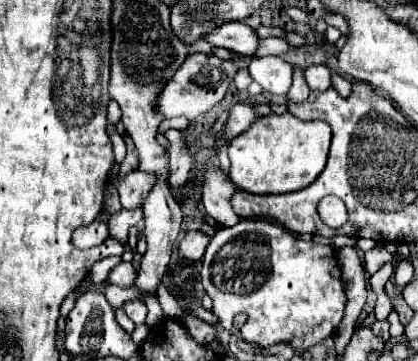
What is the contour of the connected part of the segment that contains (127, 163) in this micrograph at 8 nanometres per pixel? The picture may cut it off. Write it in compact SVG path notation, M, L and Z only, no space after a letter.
M125 136L125 142L127 142L127 156L125 156L125 160L121 162L121 170L119 170L121 176L125 176L127 172L131 172L131 170L137 166L137 150L135 150L133 142L129 140L129 136Z

